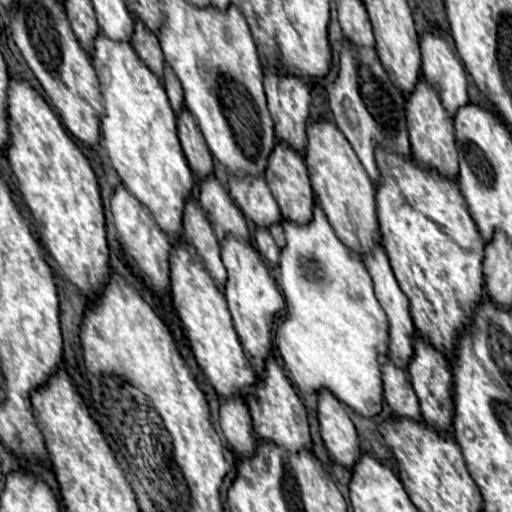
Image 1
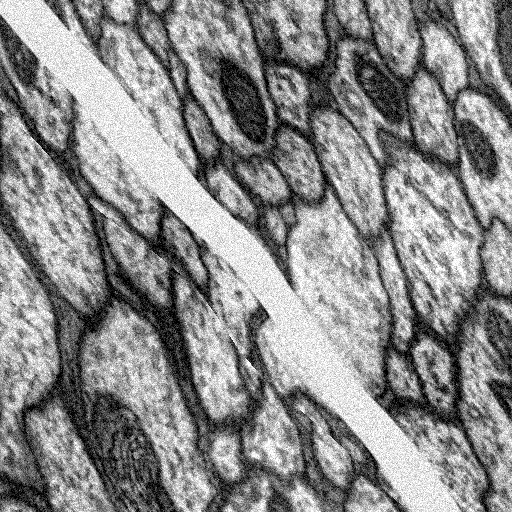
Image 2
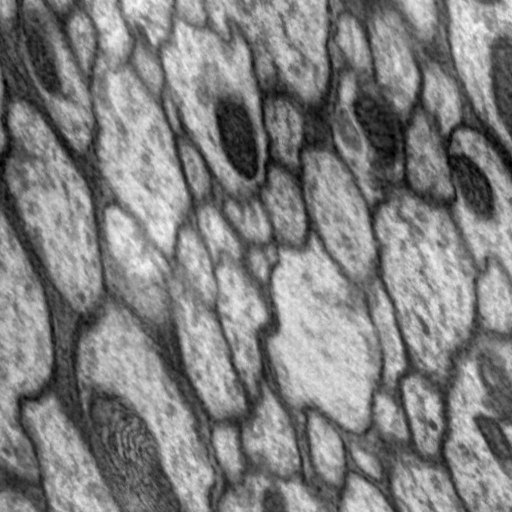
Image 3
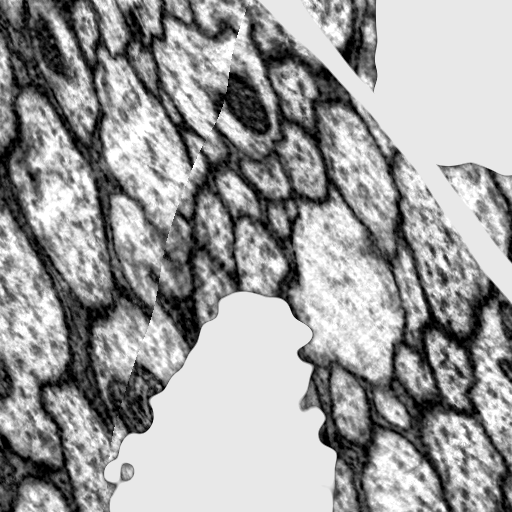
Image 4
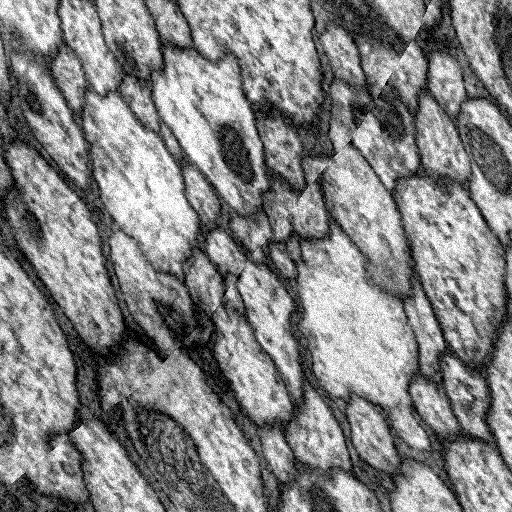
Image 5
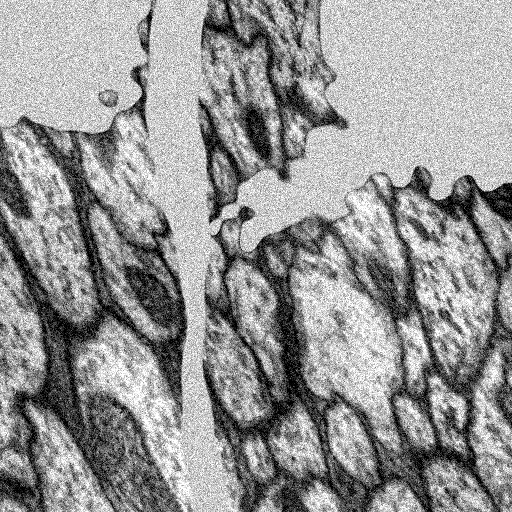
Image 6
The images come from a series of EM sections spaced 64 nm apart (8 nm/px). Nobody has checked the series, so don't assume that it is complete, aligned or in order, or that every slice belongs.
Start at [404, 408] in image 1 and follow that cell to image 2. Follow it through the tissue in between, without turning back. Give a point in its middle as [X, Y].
[401, 377]

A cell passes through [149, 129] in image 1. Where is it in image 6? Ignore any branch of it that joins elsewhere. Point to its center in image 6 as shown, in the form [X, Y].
[119, 156]

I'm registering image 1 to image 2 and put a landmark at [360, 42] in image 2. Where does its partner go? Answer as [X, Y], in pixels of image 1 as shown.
[363, 55]

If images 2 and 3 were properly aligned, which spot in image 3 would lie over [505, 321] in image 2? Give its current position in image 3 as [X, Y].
[497, 356]

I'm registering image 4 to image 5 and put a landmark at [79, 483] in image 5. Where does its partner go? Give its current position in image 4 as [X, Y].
[54, 453]

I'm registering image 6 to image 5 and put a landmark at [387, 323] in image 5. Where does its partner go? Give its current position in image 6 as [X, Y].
[378, 329]

